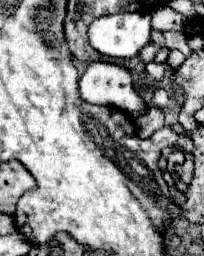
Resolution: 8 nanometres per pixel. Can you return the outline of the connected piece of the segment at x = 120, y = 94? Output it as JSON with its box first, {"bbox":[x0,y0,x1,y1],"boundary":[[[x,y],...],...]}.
{"bbox":[78,63,146,115],"boundary":[[[90,63],[78,81],[78,91],[86,103],[112,105],[134,115],[146,111],[146,101],[134,89],[130,71],[114,63]]]}

